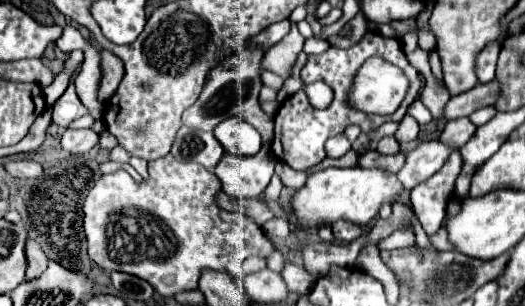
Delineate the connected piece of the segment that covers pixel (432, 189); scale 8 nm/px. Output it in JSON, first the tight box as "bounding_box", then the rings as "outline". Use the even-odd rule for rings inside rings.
{"bounding_box":[411,150,463,236],"outline":[[[455,150],[437,174],[433,174],[427,182],[411,190],[411,206],[429,236],[435,234],[441,228],[441,222],[445,220],[447,194],[453,190],[461,166],[463,156]]]}

